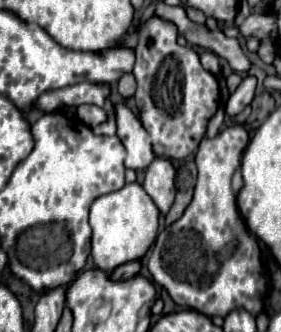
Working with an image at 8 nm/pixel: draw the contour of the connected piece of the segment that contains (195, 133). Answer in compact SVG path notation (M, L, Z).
M150 18L138 38L134 76L138 90L134 94L140 120L150 134L156 156L184 160L196 152L206 134L208 120L218 110L218 82L206 72L198 60L198 52L190 46L178 46L176 26L160 18Z

